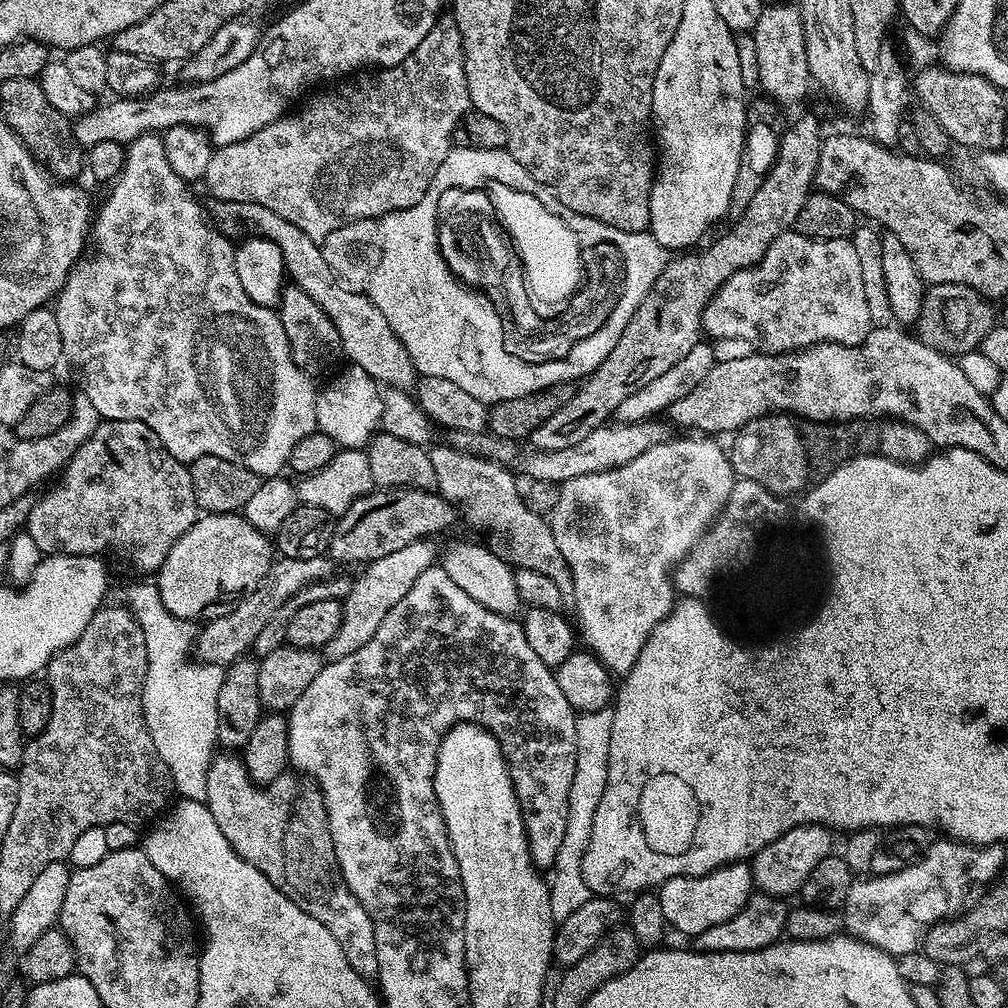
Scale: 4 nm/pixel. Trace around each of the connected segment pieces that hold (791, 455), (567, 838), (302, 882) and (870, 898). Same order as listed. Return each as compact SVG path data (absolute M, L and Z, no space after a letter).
M769 414L751 420L739 429L731 437L732 448L728 452L728 461L737 477L759 482L766 490L781 497L791 497L791 492L799 493L809 483L810 469L804 438L795 423L797 421L791 415Z
M609 706L593 712L582 712L576 717L576 761L574 762L574 782L570 782L570 802L566 814L566 835L562 838L562 847L558 849L553 862L548 884L550 894L550 914L553 918L563 918L574 914L593 895L588 883L582 876L582 858L590 846L590 830L594 826L594 814L598 811L598 802L602 802L602 793L606 790L606 778L610 766L610 729L614 726L614 707Z
M217 754L212 757L206 778L206 794L210 814L214 814L218 830L226 834L226 842L250 866L262 870L298 910L306 910L310 918L318 918L334 934L338 946L342 946L346 962L368 981L375 981L380 971L374 922L366 914L366 906L354 898L342 878L334 854L334 838L330 838L324 795L316 781L289 770L274 778L274 782L261 786L250 778L239 755Z
M951 838L933 839L927 852L910 866L885 876L869 875L867 878L853 879L850 894L846 894L844 913L844 932L855 940L866 942L878 950L887 952L893 958L917 951L924 943L924 933L941 920L951 920L953 916L965 911L969 903L968 895L979 884L988 886L1005 871L1004 844L965 844Z

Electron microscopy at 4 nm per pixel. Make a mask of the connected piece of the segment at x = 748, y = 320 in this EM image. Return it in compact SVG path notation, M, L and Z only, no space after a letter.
M795 230L774 238L757 264L735 272L702 314L705 337L745 340L760 354L797 352L811 344L860 344L873 327L851 239L815 240Z

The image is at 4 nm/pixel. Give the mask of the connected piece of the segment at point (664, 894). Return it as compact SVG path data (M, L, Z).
M737 862L724 868L716 868L705 876L675 876L659 885L658 895L662 902L662 914L666 914L666 922L674 933L695 938L701 936L710 926L719 926L722 922L730 922L742 906L752 897L752 869L747 863Z

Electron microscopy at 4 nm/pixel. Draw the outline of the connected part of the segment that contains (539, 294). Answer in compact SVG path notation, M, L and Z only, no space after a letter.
M500 182L486 185L489 205L496 210L510 234L521 258L529 297L536 303L563 305L578 290L584 276L580 258L580 238L563 217L550 213L538 198L522 191L510 190Z

